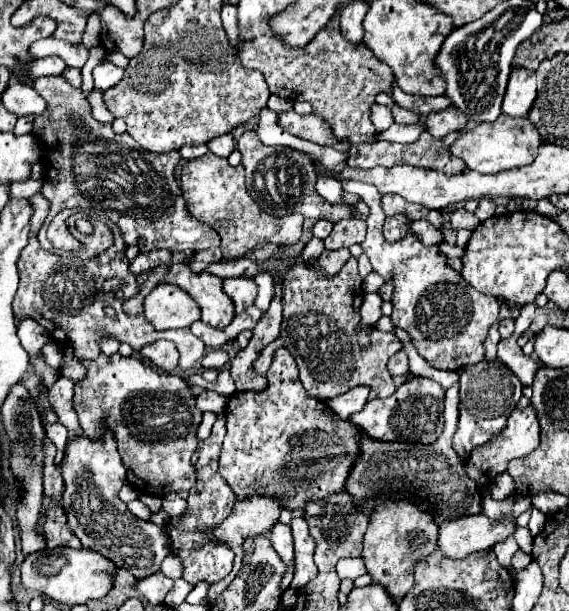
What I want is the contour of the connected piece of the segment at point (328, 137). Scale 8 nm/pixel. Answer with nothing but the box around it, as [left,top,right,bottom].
[278,110,340,150]

